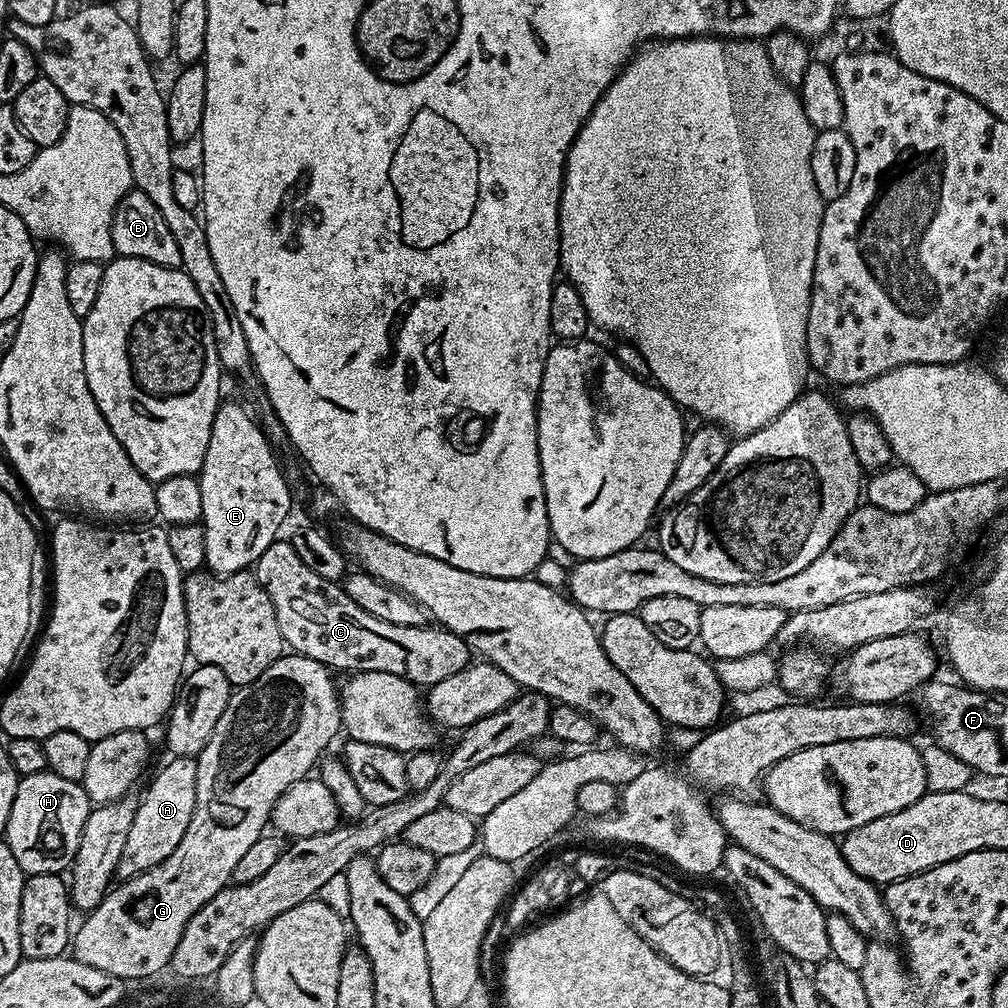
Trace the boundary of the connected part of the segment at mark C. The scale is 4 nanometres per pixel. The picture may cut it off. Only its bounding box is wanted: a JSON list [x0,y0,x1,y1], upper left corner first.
[254,538,470,686]

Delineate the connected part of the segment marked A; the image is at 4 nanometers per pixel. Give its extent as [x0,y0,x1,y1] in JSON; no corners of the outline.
[116,756,198,881]

